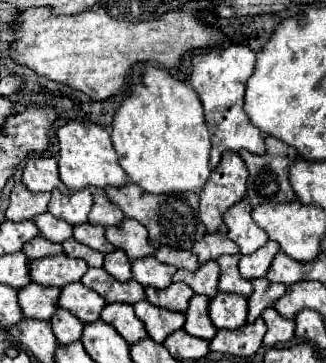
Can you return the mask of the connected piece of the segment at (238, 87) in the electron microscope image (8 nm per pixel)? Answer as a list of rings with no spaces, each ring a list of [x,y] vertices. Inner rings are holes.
[[[230,43],[218,49],[210,49],[206,53],[192,55],[190,83],[196,89],[204,107],[204,119],[206,119],[206,127],[210,131],[210,141],[212,141],[212,153],[210,153],[212,169],[218,165],[220,155],[224,151],[248,149],[254,155],[264,153],[264,137],[260,129],[252,125],[252,121],[242,109],[244,89],[246,89],[246,81],[250,79],[254,71],[254,61],[256,61],[254,53],[242,43]]]

